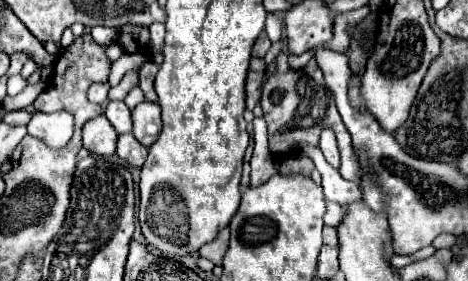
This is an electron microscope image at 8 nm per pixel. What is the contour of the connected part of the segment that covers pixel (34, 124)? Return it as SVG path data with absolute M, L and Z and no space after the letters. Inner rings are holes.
M68 111L34 113L28 123L28 133L44 141L50 149L62 149L74 133L74 115Z

